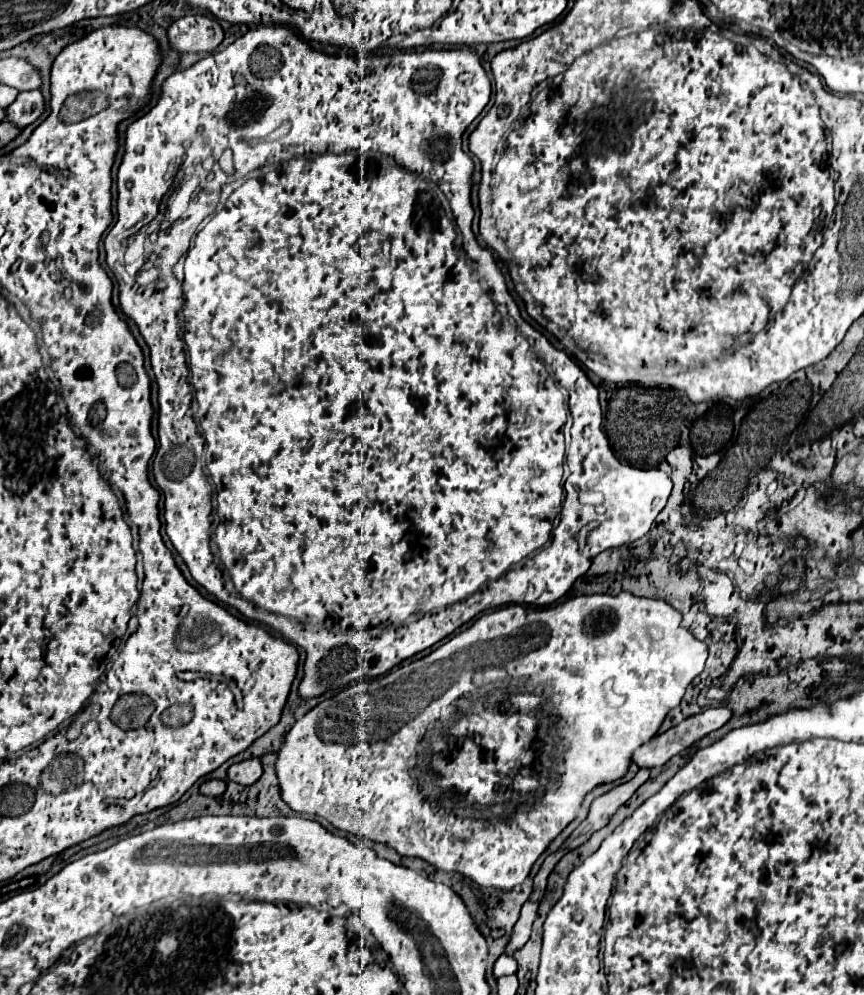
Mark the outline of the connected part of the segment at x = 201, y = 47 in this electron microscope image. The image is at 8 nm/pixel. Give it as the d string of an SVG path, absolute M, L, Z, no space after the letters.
M189 14L175 20L167 28L167 38L169 48L179 54L213 52L223 40L223 30L213 18L203 14Z

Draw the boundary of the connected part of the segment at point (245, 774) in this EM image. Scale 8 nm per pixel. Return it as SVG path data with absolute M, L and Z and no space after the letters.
M249 758L249 760L243 760L239 764L233 764L227 770L227 774L229 774L229 780L243 784L243 786L251 786L261 778L263 766L261 766L259 758Z

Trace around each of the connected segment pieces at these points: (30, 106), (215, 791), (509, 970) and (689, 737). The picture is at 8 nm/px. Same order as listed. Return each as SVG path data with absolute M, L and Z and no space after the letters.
M39 90L19 92L15 102L5 108L7 120L13 122L17 128L25 128L33 120L37 120L41 112L43 112L43 96Z
M209 780L209 782L201 784L199 792L205 796L221 796L225 792L225 788L227 788L227 784L223 780Z
M499 956L497 962L495 962L495 968L493 968L493 976L495 978L501 978L501 976L509 976L509 974L515 974L517 972L517 962L513 960L513 956Z
M725 706L689 716L681 724L669 728L663 734L657 734L647 744L639 746L633 752L633 762L639 768L663 766L671 756L689 750L703 736L707 736L713 730L719 730L729 718L731 718L731 710Z

